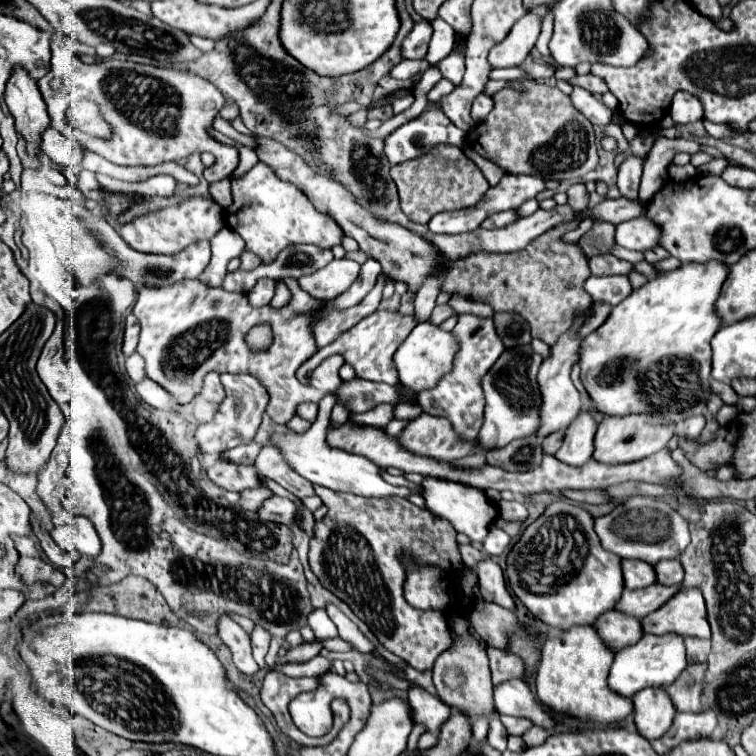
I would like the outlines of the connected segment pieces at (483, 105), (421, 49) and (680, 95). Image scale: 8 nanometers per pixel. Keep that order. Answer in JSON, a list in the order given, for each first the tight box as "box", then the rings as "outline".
[{"box":[472,95,492,121],"outline":[[[478,95],[472,103],[472,119],[474,121],[482,121],[490,111],[492,111],[492,97],[488,95]]]},{"box":[402,21,432,59],"outline":[[[428,21],[416,23],[412,33],[404,39],[404,45],[402,45],[404,59],[424,59],[428,53],[430,39],[432,39],[432,25]]]},{"box":[670,91,704,123],"outline":[[[678,91],[670,105],[670,117],[674,119],[674,123],[694,123],[702,119],[704,115],[698,97],[690,95],[688,91]]]}]

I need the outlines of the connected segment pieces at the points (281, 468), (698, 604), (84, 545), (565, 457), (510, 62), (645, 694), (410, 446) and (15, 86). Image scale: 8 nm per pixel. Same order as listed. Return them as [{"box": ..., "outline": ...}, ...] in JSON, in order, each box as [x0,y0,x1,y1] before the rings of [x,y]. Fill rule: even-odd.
[{"box":[254,445,314,499],"outline":[[[264,445],[260,455],[256,457],[254,465],[258,465],[258,469],[262,471],[264,477],[280,483],[282,487],[286,487],[288,491],[292,491],[298,499],[306,497],[306,495],[314,495],[314,485],[304,479],[302,475],[298,475],[282,457],[280,447],[276,445]]]},{"box":[640,589,710,639],"outline":[[[682,589],[670,601],[666,601],[658,611],[646,615],[640,621],[644,633],[666,635],[676,633],[682,637],[710,639],[710,625],[706,621],[704,597],[698,589]]]},{"box":[52,517,102,557],"outline":[[[74,517],[70,523],[54,527],[52,539],[64,551],[72,551],[72,547],[74,547],[78,555],[98,557],[102,551],[102,541],[98,537],[98,531],[96,531],[94,523],[90,523],[90,519],[86,519],[86,517]]]},{"box":[554,411,596,467],"outline":[[[582,411],[578,419],[572,423],[572,427],[566,429],[564,445],[554,457],[566,465],[574,465],[574,467],[584,465],[586,461],[590,461],[590,451],[594,449],[592,445],[594,431],[596,431],[596,423],[592,415],[588,411]]]},{"box":[488,15,540,67],"outline":[[[524,15],[514,23],[510,33],[490,49],[488,63],[492,67],[520,67],[530,55],[538,35],[540,19],[534,19],[534,15]]]},{"box":[632,687,676,741],"outline":[[[654,687],[638,691],[632,697],[632,703],[634,703],[634,723],[640,737],[654,741],[670,729],[676,711],[670,699],[666,699],[664,687],[658,687],[658,691],[654,691]]]},{"box":[398,413,478,461],"outline":[[[422,413],[412,419],[398,435],[400,447],[410,453],[432,457],[438,461],[452,461],[478,451],[474,441],[462,441],[450,431],[450,423],[444,417],[432,417]]]},{"box":[4,67,50,153],"outline":[[[14,67],[10,79],[6,81],[4,101],[16,121],[16,131],[28,141],[28,153],[40,153],[40,133],[48,127],[50,119],[46,115],[44,99],[38,91],[36,79],[24,67]]]}]

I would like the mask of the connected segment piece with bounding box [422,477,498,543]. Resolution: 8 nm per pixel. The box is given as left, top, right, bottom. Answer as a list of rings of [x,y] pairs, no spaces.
[[[434,477],[424,479],[422,487],[424,487],[426,509],[430,509],[438,517],[448,519],[454,525],[454,529],[458,533],[466,533],[470,537],[470,541],[482,543],[486,539],[488,525],[498,517],[498,509],[486,497],[486,493],[482,489],[476,489],[476,487],[470,487],[470,485],[462,485],[462,483],[454,483],[454,481],[448,481],[448,479],[434,479]]]

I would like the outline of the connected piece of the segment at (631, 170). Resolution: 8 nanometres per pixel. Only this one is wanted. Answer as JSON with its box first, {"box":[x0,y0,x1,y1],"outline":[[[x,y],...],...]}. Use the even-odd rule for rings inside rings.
{"box":[618,157,642,201],"outline":[[[628,157],[618,167],[618,189],[624,199],[638,201],[640,177],[642,177],[642,159],[638,159],[638,157]]]}

